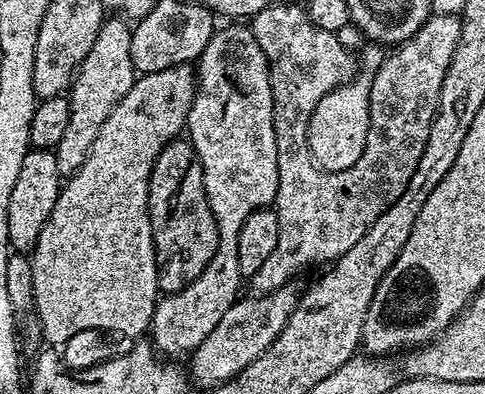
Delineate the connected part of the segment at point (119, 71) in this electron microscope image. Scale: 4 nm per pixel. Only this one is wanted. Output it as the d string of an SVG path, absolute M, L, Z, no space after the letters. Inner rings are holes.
M109 19L102 25L91 51L87 51L87 59L77 68L73 84L67 90L71 119L67 122L67 131L63 139L59 139L56 147L59 171L63 175L72 175L87 159L91 151L91 143L95 143L95 135L99 135L99 127L107 123L107 115L115 111L119 99L131 91L135 80L135 70L131 59L131 39L133 30L124 20Z

